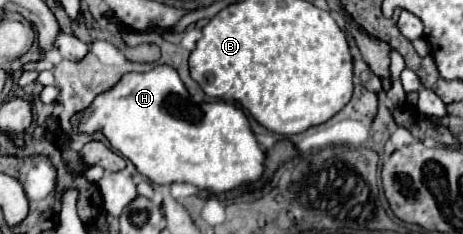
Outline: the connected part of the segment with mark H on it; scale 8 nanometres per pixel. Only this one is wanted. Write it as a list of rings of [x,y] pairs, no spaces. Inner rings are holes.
[[[157,65],[147,73],[127,73],[115,87],[97,95],[91,107],[85,107],[71,119],[75,133],[95,135],[101,133],[109,141],[111,149],[115,149],[121,157],[131,161],[137,171],[147,177],[155,185],[169,185],[169,183],[191,183],[199,189],[211,193],[223,193],[229,189],[239,187],[241,183],[257,181],[263,173],[263,149],[259,147],[245,113],[229,103],[215,101],[205,103],[205,111],[191,101],[187,103],[187,89],[179,79],[177,71],[169,65]]]

